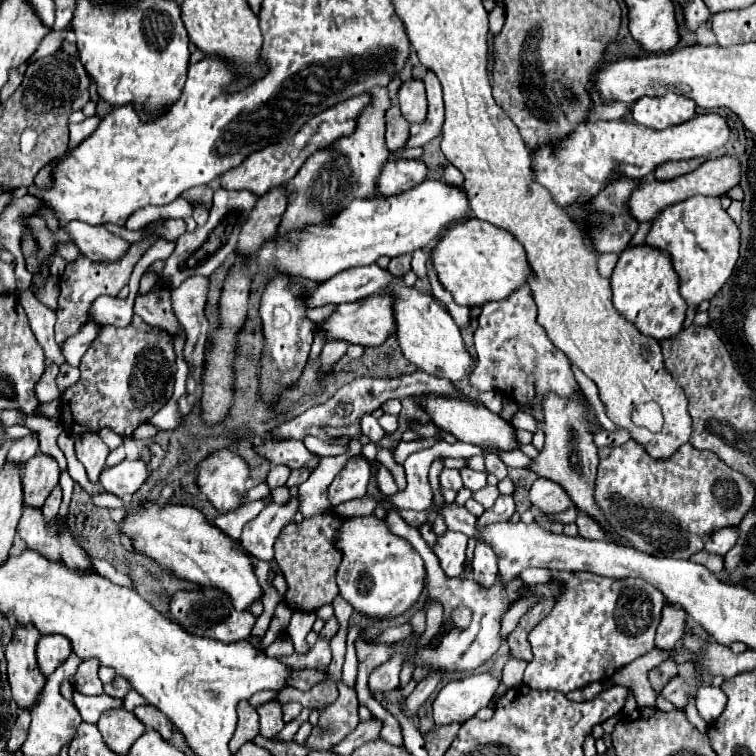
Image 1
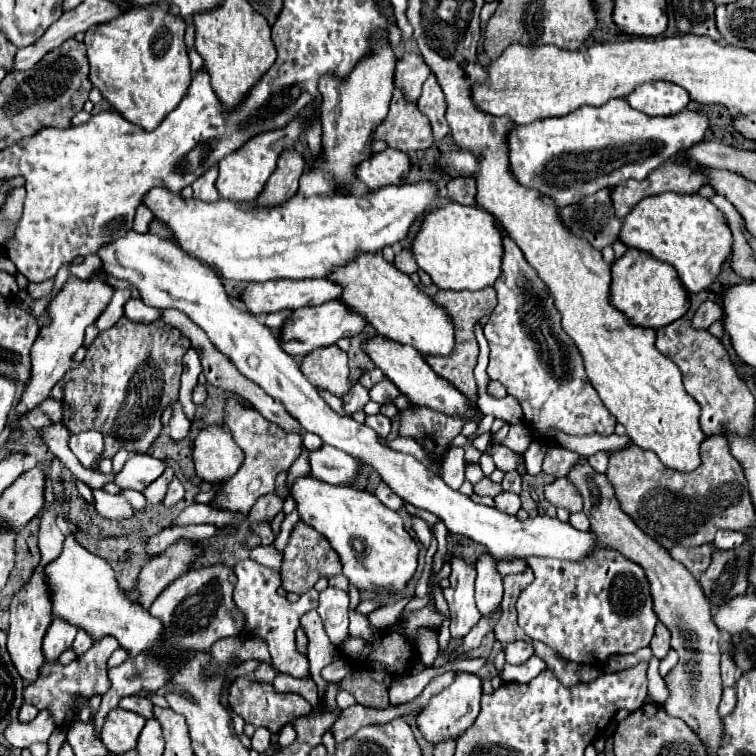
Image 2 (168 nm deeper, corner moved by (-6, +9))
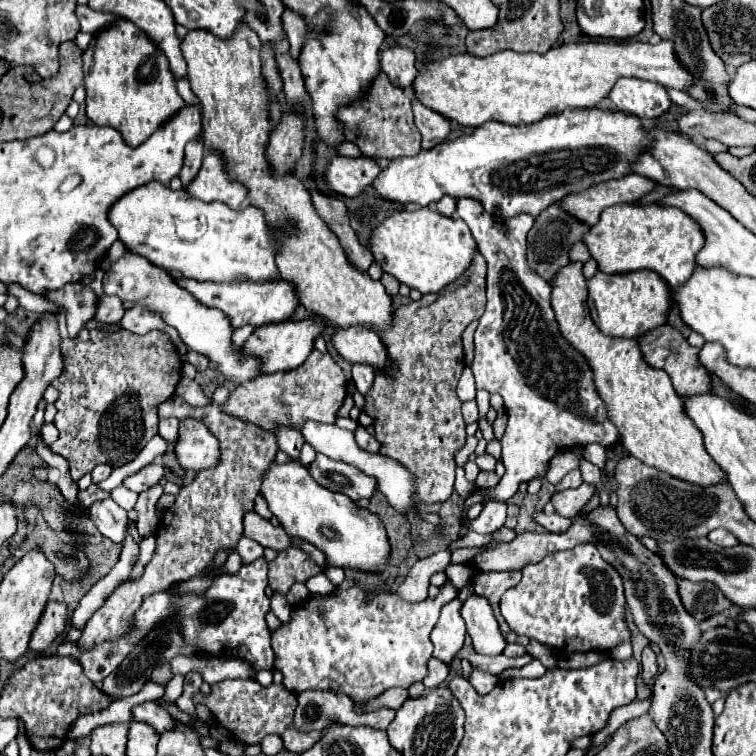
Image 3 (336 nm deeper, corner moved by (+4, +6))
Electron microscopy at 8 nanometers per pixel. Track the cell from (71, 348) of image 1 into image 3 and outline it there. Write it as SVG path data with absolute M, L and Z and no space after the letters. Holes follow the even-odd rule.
M103 296L97 306L97 320L103 324L119 324L125 314L125 306L117 296Z

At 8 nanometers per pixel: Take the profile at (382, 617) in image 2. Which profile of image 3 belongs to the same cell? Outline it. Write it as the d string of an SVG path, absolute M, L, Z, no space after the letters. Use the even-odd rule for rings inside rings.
M450 550L437 552L427 558L417 560L415 566L409 570L407 578L397 588L397 594L407 602L423 602L427 598L429 578L436 572L445 571L450 563Z

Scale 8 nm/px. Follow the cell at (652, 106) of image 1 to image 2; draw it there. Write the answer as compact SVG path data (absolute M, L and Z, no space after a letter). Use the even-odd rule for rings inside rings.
M661 81L639 85L639 89L635 89L627 101L633 109L639 109L651 117L663 117L683 111L689 103L689 93L675 83Z

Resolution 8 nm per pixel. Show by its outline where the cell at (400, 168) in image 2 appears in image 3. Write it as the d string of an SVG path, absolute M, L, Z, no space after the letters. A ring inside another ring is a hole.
M333 156L323 172L323 180L329 192L337 196L357 196L373 182L377 172L381 172L381 168L367 156Z

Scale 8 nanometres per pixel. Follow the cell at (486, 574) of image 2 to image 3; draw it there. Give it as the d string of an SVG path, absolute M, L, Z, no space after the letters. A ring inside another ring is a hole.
M471 596L461 606L461 616L467 626L467 634L473 640L473 648L483 656L497 656L505 650L507 642L499 632L499 624L493 616L489 602L483 596Z

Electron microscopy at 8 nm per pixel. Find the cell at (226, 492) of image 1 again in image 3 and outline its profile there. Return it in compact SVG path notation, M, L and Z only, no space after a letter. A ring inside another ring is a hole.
M195 418L179 422L179 438L175 444L175 454L185 470L199 472L203 468L213 468L219 458L217 438Z

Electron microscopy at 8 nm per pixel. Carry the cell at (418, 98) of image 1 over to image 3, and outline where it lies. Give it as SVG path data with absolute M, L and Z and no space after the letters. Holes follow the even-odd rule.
M391 46L381 54L381 70L397 84L399 88L407 88L413 84L417 76L417 66L415 66L415 54L409 48L403 46Z

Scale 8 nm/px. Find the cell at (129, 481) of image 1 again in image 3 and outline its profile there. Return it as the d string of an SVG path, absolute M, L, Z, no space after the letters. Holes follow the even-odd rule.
M157 460L157 462L149 464L149 466L145 466L141 472L137 472L137 474L133 474L133 476L127 476L123 486L129 488L129 490L133 490L133 492L137 492L137 494L141 494L141 492L153 488L155 484L159 484L161 478L163 478L163 472L165 472L165 468L163 468L163 464Z

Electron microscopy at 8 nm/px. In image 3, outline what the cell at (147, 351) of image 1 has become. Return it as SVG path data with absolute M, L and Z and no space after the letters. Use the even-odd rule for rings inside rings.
M83 328L75 340L61 342L63 374L51 384L59 390L55 402L57 414L53 424L59 430L59 438L49 446L51 452L63 456L69 462L69 472L73 480L89 474L97 464L109 464L113 468L131 462L141 448L157 434L157 406L169 400L181 380L183 360L179 358L171 338L161 330L151 330L143 336L131 334L127 330L107 332Z

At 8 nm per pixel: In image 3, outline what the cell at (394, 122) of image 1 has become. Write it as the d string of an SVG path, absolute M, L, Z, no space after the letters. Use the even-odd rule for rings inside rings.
M379 72L373 78L369 90L365 90L361 100L337 110L337 120L341 120L343 124L345 140L355 142L363 156L381 156L393 160L401 156L415 156L417 152L421 152L421 134L413 124L411 96L407 90L393 86L385 72Z

